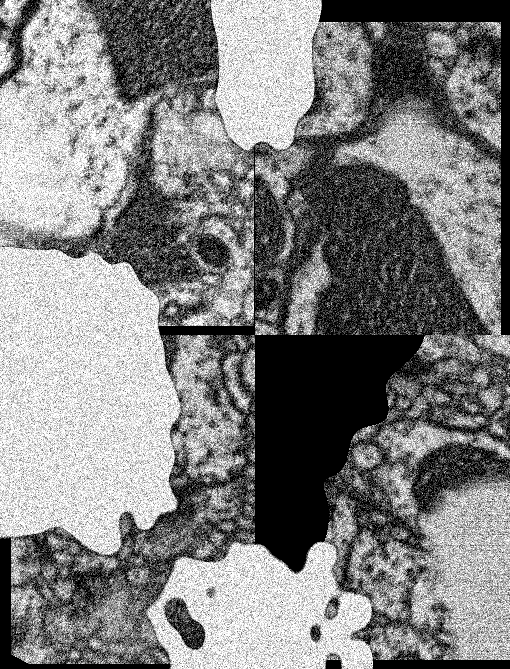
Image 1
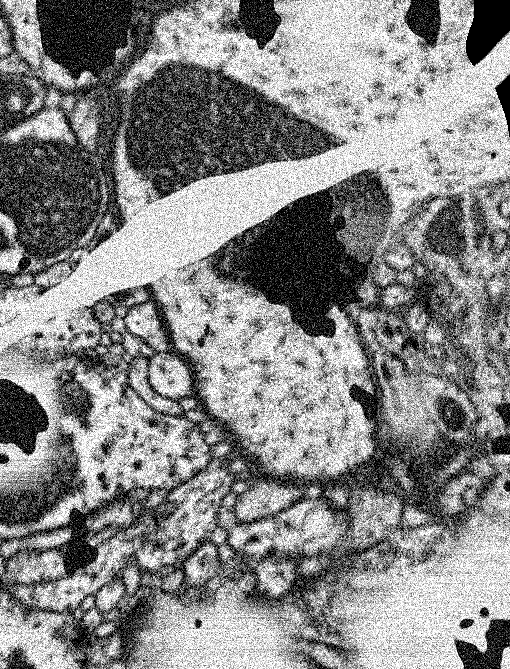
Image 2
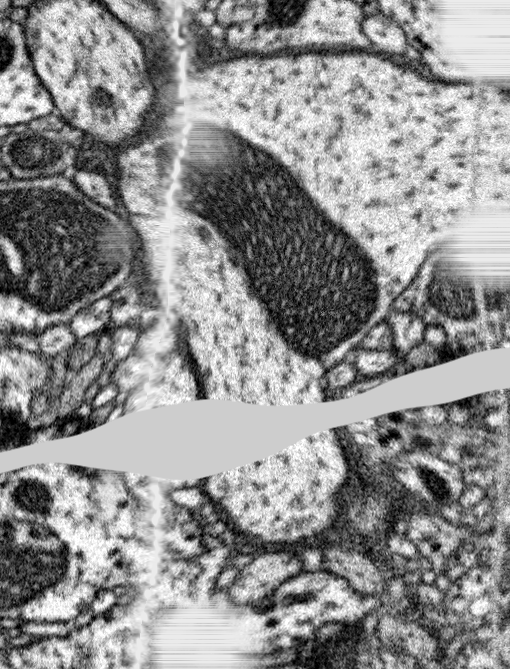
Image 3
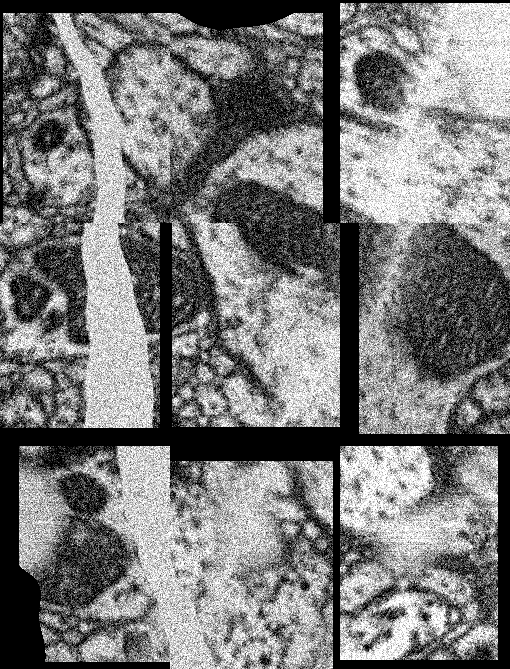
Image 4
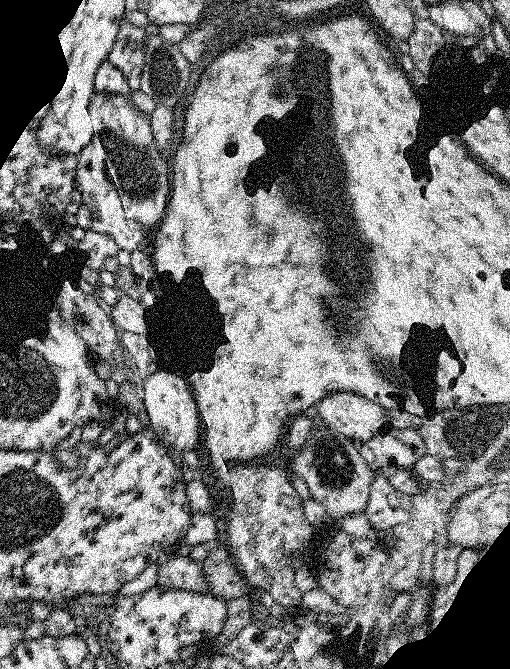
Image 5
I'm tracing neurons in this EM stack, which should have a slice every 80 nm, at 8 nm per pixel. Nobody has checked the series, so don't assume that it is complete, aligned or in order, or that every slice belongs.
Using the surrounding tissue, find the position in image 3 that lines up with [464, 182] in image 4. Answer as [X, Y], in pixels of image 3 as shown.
[345, 126]

